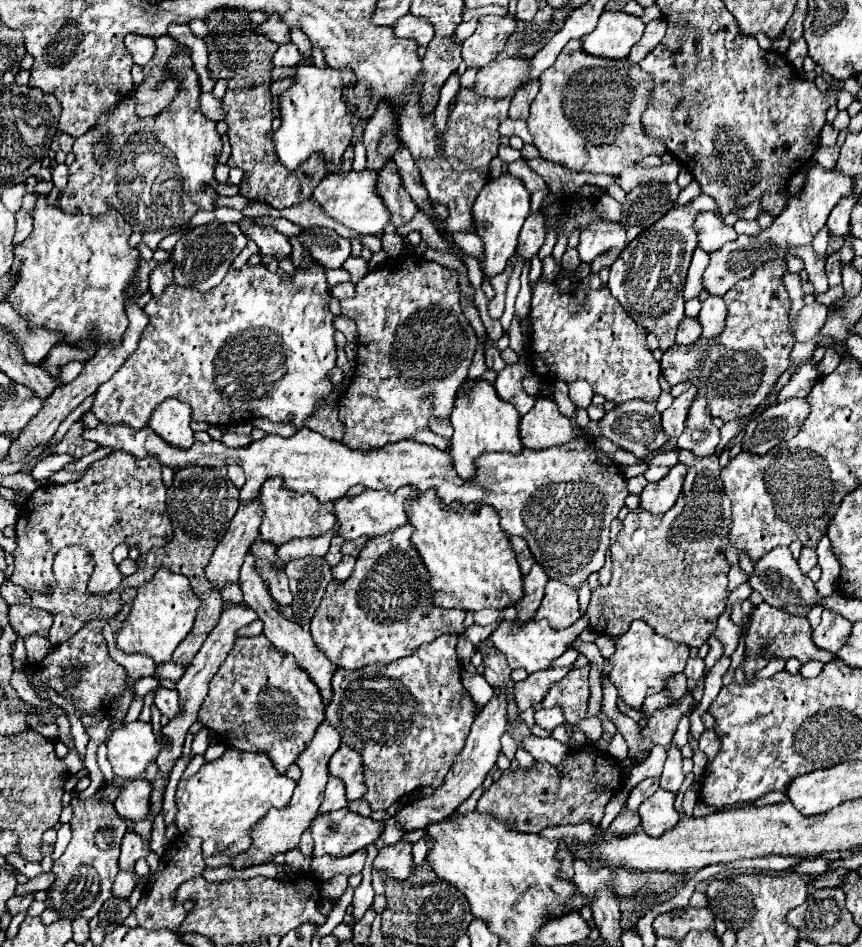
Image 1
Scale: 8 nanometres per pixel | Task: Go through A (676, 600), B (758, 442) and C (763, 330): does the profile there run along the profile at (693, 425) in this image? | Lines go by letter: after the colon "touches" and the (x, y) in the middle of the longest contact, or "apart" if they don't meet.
A: touches (695, 453)
B: apart
C: touches (706, 404)

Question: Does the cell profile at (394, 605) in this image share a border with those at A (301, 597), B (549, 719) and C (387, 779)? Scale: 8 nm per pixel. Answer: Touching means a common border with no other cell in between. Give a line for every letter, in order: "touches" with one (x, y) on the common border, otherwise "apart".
A: touches (319, 603)
B: apart
C: touches (400, 658)

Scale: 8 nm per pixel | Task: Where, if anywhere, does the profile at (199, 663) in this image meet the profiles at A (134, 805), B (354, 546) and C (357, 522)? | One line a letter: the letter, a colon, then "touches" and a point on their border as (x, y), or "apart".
A: touches (150, 807)
B: apart
C: apart

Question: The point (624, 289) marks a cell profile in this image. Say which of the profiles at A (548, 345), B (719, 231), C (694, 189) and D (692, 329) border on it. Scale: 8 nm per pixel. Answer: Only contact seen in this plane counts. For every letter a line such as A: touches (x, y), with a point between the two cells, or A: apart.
A: touches (626, 310)
B: touches (694, 220)
C: touches (691, 201)
D: touches (676, 328)

